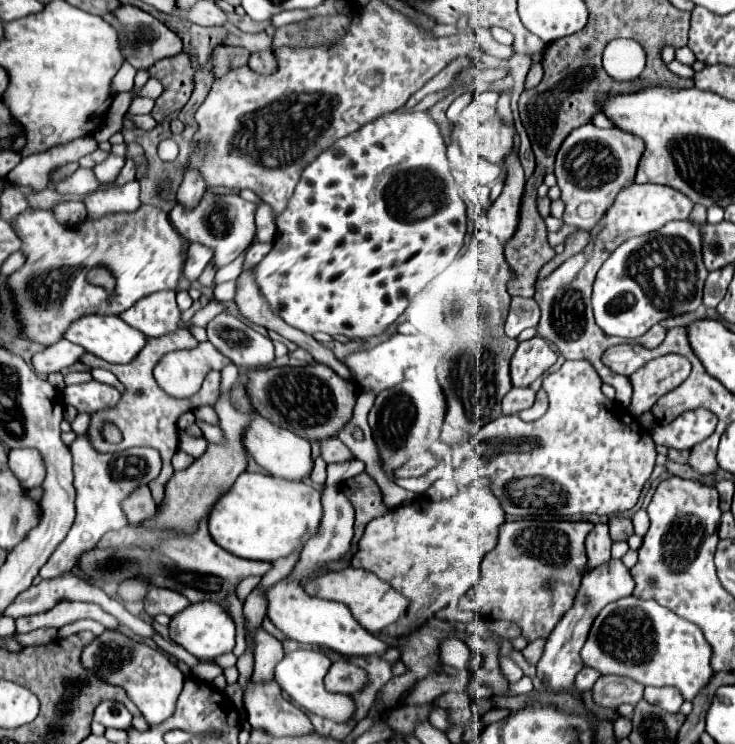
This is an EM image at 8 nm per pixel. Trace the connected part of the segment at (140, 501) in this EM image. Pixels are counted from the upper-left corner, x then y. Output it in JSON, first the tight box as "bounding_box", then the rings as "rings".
{"bounding_box":[123,486,155,526],"rings":[[[143,486],[143,490],[135,490],[135,494],[123,502],[123,510],[127,510],[127,520],[133,526],[151,518],[151,514],[155,514],[155,500],[151,496],[151,490],[147,486]]]}

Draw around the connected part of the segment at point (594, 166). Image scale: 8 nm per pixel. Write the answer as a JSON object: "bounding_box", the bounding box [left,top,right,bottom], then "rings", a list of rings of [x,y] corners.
{"bounding_box":[555,122,645,230],"rings":[[[591,122],[575,128],[561,144],[555,162],[555,176],[561,188],[561,200],[565,202],[563,220],[581,230],[595,228],[615,202],[615,196],[635,182],[643,152],[645,142],[621,128],[601,130]]]}

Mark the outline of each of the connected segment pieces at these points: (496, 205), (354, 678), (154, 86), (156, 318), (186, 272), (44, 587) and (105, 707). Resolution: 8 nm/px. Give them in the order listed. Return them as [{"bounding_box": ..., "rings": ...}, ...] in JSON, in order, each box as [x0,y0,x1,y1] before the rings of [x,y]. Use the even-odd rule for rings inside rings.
[{"bounding_box":[487,152,527,242],"rings":[[[513,152],[507,156],[505,166],[507,166],[505,188],[487,212],[489,232],[495,234],[503,242],[513,238],[515,230],[519,228],[521,198],[523,198],[523,190],[525,190],[525,182],[527,182],[523,168],[519,164],[519,158]]]},{"bounding_box":[325,662,367,694],"rings":[[[335,662],[327,676],[325,676],[325,688],[329,692],[341,692],[341,694],[353,694],[361,690],[367,684],[367,676],[361,668],[349,662]]]},{"bounding_box":[137,78,163,98],"rings":[[[149,78],[149,82],[137,92],[137,96],[149,96],[149,98],[157,98],[159,94],[163,92],[163,86],[161,86],[161,82],[157,80],[157,78]]]},{"bounding_box":[121,290,183,338],"rings":[[[169,290],[163,294],[141,298],[131,310],[123,312],[121,318],[137,330],[143,330],[147,336],[159,338],[177,330],[177,322],[183,322],[181,314],[183,312],[177,306],[175,294],[171,294]]]},{"bounding_box":[183,244,211,282],"rings":[[[189,244],[187,248],[187,260],[185,260],[185,268],[183,268],[183,276],[189,282],[199,280],[199,276],[203,274],[205,266],[211,262],[211,250],[207,250],[207,246],[199,246],[199,244]]]},{"bounding_box":[5,572,155,638],"rings":[[[63,572],[63,574],[57,576],[57,578],[41,580],[39,584],[29,586],[29,588],[27,588],[25,592],[21,592],[21,594],[15,598],[15,602],[5,610],[5,616],[21,618],[21,616],[31,616],[31,614],[41,614],[41,612],[47,612],[47,610],[51,610],[53,606],[57,606],[61,600],[81,600],[81,602],[99,604],[105,612],[109,612],[109,614],[113,614],[115,618],[119,618],[119,620],[121,620],[131,632],[135,632],[137,636],[141,636],[141,638],[153,638],[153,636],[155,636],[155,630],[153,630],[151,624],[147,624],[147,622],[143,622],[141,618],[129,614],[121,602],[117,602],[115,598],[109,598],[103,590],[99,590],[99,588],[93,586],[91,582],[83,580],[83,578],[77,576],[75,572]]]},{"bounding_box":[95,700,133,728],"rings":[[[105,700],[95,708],[95,720],[101,722],[103,726],[111,726],[111,728],[131,728],[131,720],[133,716],[129,714],[129,710],[117,702],[117,700]]]}]

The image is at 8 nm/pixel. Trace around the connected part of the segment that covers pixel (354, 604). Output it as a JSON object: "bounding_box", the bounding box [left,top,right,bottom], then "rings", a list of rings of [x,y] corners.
{"bounding_box":[303,568,411,634],"rings":[[[359,568],[321,572],[319,578],[313,578],[311,582],[305,582],[303,588],[309,596],[317,596],[317,598],[347,604],[351,608],[351,612],[355,614],[355,618],[359,618],[361,626],[365,630],[369,630],[371,634],[379,634],[383,628],[387,628],[391,624],[397,624],[407,614],[409,604],[411,604],[403,594],[399,594],[387,582],[377,578],[373,572],[359,570]]]}

